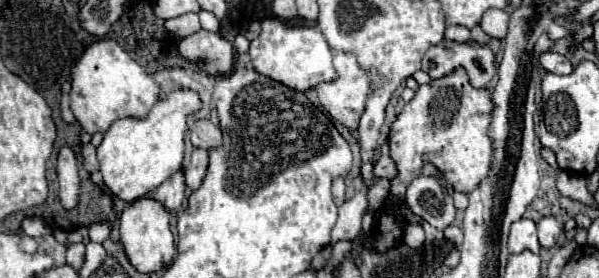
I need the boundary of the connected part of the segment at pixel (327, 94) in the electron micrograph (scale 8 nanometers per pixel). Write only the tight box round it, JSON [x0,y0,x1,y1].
[317,54,369,130]

